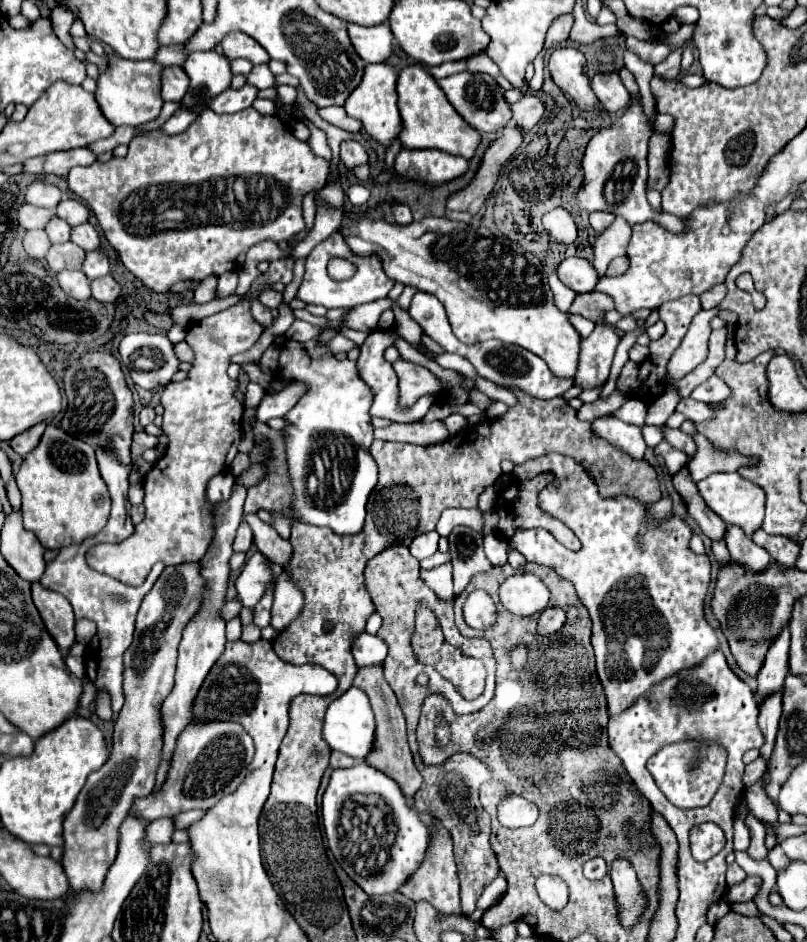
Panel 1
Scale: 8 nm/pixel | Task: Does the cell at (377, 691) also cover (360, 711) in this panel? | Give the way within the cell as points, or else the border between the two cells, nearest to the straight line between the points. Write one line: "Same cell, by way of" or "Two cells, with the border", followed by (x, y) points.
Two cells, with the border (353, 685), (368, 695), (375, 714), (376, 739), (373, 752), (366, 758), (366, 761)

